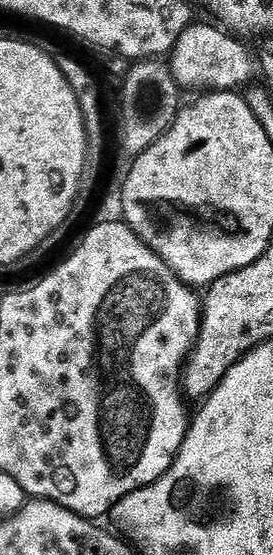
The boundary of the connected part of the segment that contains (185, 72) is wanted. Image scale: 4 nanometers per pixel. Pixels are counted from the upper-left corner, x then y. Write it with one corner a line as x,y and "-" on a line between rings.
197,22
186,30
178,39
168,62
174,78
183,88
206,87
207,92
234,91
242,89
246,82
256,75
256,59
250,56
250,51
229,30
221,26
205,27

